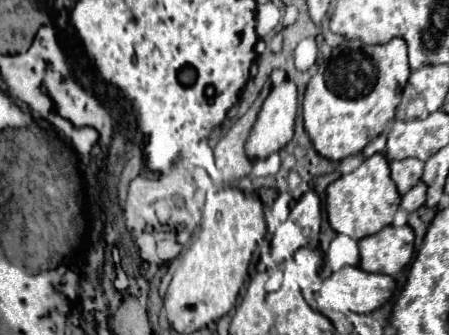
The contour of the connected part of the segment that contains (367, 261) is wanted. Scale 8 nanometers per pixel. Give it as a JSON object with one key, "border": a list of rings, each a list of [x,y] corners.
{"border":[[[389,225],[359,241],[359,267],[369,273],[393,275],[405,269],[413,251],[413,229]]]}

